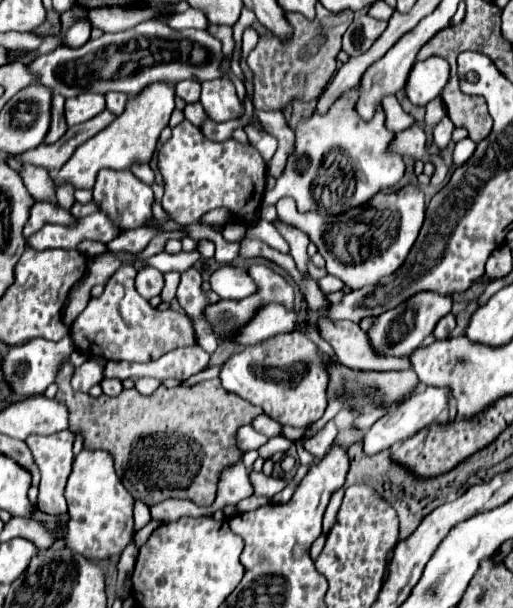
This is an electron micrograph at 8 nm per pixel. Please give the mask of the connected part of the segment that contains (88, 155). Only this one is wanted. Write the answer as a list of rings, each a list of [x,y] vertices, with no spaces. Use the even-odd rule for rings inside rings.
[[[150,84],[144,88],[138,96],[130,98],[126,104],[126,110],[114,120],[108,128],[104,128],[100,134],[84,142],[72,158],[58,170],[54,184],[72,184],[76,190],[88,190],[94,188],[94,180],[98,170],[102,168],[112,168],[112,170],[128,170],[134,164],[150,164],[158,136],[160,132],[168,126],[170,114],[174,110],[174,88],[170,84]]]

